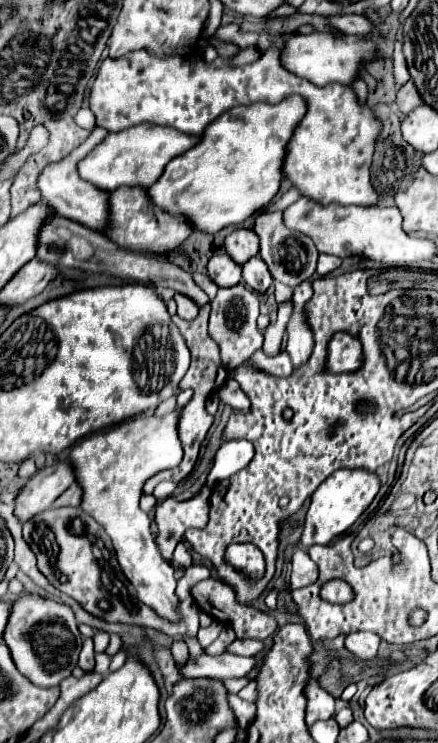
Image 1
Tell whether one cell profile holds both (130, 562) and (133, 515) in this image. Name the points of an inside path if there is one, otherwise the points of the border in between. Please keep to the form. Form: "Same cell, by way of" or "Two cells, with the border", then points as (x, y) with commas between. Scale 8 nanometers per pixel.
Same cell, by way of (121, 540)

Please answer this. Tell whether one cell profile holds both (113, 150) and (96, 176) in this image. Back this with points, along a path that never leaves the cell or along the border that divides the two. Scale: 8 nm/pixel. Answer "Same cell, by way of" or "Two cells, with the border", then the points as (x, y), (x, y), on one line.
Same cell, by way of (99, 163)

